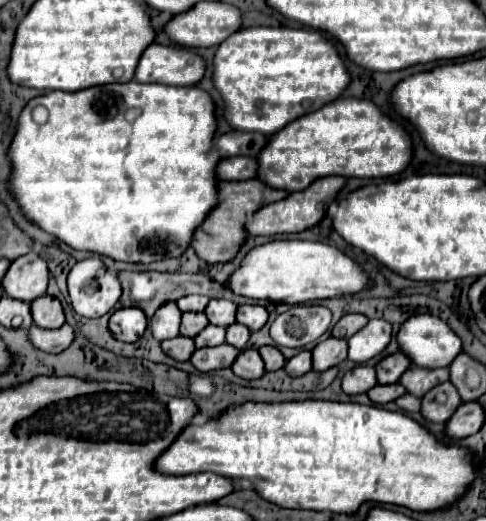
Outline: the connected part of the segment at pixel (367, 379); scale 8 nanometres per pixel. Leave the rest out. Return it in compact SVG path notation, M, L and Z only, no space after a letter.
M357 365L355 369L347 371L343 377L343 391L347 395L367 393L377 385L377 375L371 365Z

